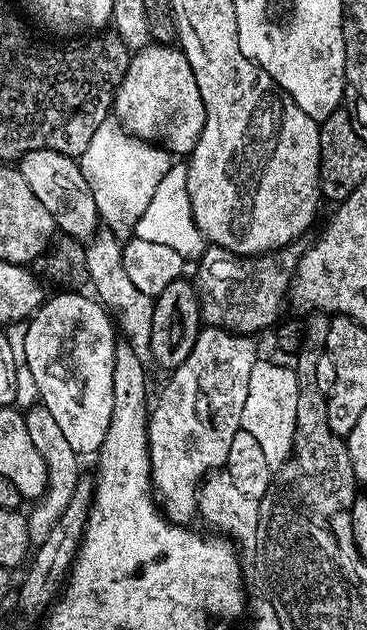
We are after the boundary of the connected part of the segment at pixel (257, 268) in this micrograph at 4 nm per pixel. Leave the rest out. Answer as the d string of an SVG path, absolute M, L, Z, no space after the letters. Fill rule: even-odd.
M292 244L270 254L246 258L231 254L220 246L208 245L201 255L201 262L211 270L205 271L203 279L197 282L199 306L203 309L204 319L213 320L214 325L223 330L248 336L254 335L254 330L261 329L263 322L274 323L275 310L282 308L283 298L285 302L289 280L295 277L303 251L302 245ZM259 278L267 279L262 282Z

